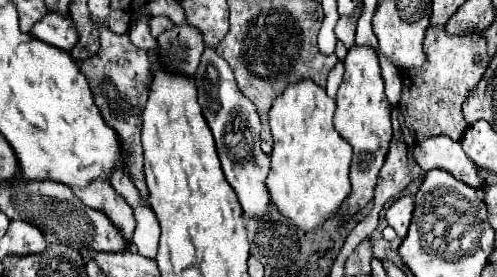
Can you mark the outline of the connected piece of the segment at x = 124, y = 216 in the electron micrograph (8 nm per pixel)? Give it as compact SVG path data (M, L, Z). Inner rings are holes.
M92 181L86 189L74 189L74 195L88 207L98 209L106 213L112 223L122 231L128 243L132 243L132 233L136 229L136 219L132 207L126 203L124 197L120 197L108 181Z

